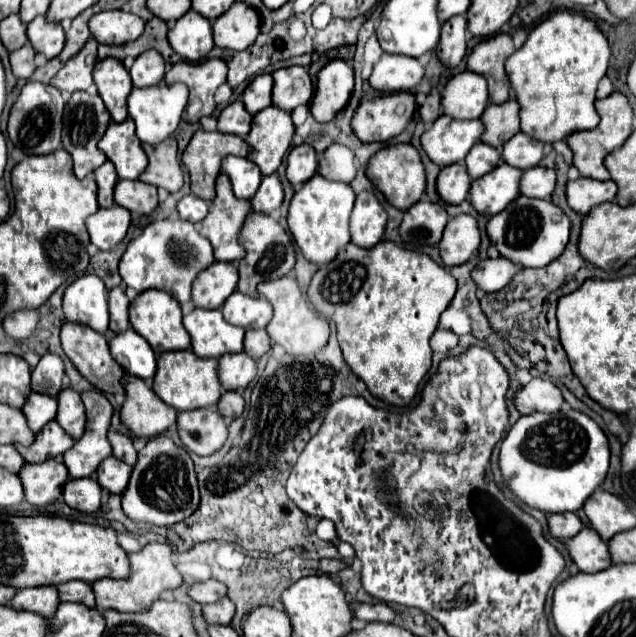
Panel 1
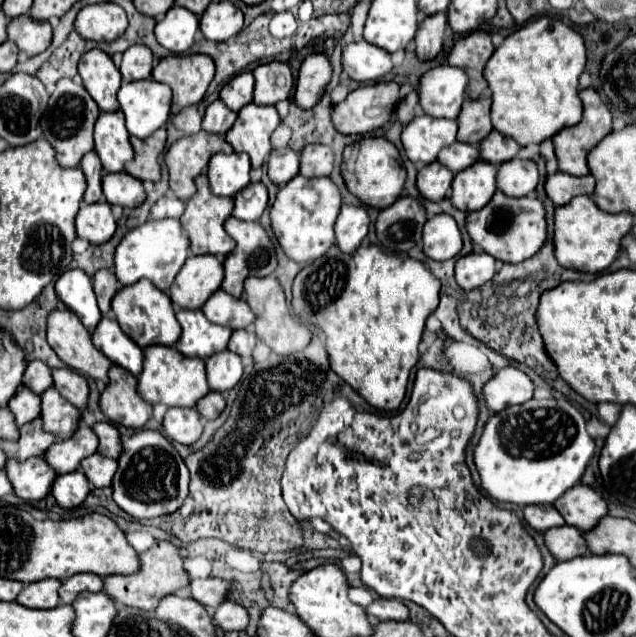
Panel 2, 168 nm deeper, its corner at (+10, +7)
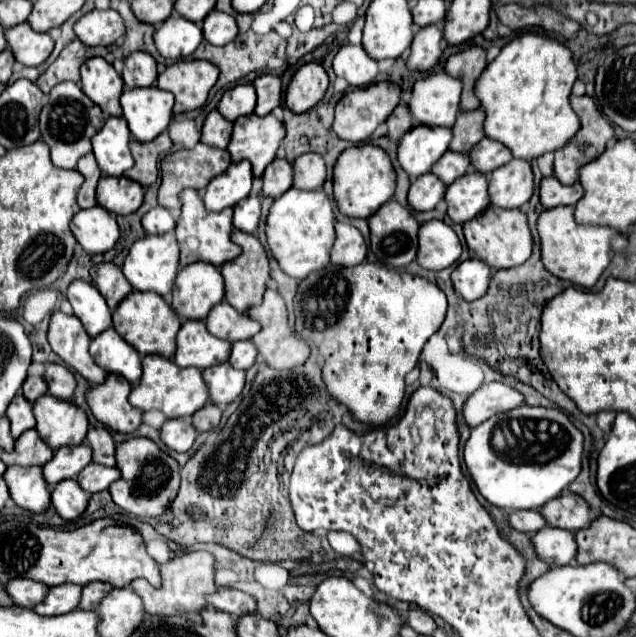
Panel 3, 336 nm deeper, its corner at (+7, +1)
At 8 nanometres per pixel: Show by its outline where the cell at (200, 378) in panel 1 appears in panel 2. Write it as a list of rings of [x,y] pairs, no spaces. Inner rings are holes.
[[[165,345],[145,347],[143,355],[143,371],[137,377],[137,393],[143,401],[151,405],[163,403],[167,407],[193,407],[201,397],[205,397],[211,391],[205,381],[205,363],[201,359],[185,357],[177,353],[175,347]]]

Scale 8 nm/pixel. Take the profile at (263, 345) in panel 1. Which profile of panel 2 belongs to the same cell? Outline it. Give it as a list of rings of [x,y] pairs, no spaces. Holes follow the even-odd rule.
[[[237,329],[229,339],[229,349],[239,357],[249,359],[255,343],[257,343],[257,335],[253,333],[253,329]]]

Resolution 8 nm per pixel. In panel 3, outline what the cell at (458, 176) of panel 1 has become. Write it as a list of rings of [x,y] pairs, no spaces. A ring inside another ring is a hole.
[[[426,173],[412,183],[408,191],[408,203],[416,211],[430,211],[438,205],[438,201],[444,199],[444,193],[446,185],[434,173]]]

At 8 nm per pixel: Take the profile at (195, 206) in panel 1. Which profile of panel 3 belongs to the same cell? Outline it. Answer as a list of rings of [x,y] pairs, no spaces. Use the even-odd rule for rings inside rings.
[[[154,207],[150,209],[144,217],[142,217],[142,227],[148,235],[160,235],[166,231],[172,231],[176,225],[176,219],[172,215],[172,211],[168,211],[166,207]]]

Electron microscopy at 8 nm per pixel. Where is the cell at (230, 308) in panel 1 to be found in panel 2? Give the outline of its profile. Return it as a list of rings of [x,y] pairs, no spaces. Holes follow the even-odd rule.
[[[223,289],[215,291],[207,303],[203,305],[205,317],[217,325],[225,325],[229,329],[247,329],[255,321],[255,313],[243,299],[235,299]]]

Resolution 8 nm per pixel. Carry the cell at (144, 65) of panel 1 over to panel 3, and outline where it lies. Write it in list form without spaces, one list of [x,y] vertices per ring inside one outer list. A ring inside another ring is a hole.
[[[134,51],[124,59],[122,79],[126,87],[150,87],[156,83],[156,61],[144,51]]]

